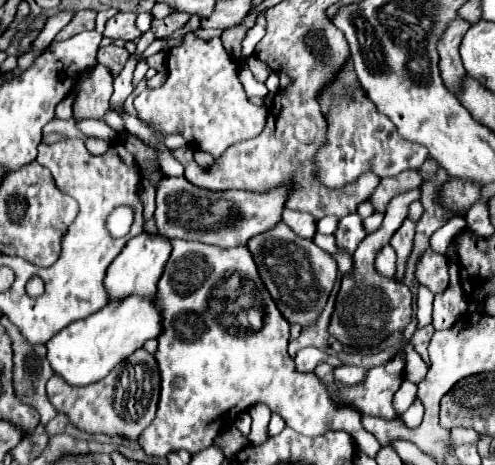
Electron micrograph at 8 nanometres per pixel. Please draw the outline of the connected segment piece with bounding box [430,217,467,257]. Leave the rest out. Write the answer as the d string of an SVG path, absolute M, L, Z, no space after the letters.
M454 217L450 219L442 228L438 229L430 237L430 247L437 253L449 257L447 249L456 234L467 226L467 222L463 217Z

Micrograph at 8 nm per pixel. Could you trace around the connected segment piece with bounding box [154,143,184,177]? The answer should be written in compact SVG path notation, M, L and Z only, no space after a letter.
M155 144L160 159L160 168L166 176L183 176L184 167L170 154L163 144Z

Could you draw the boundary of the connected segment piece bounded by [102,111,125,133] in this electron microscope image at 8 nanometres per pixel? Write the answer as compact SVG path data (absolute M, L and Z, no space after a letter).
M115 111L108 112L108 114L106 114L106 116L104 116L102 121L104 123L106 123L108 126L110 126L111 128L113 128L121 133L125 133L123 120L117 112L115 112Z

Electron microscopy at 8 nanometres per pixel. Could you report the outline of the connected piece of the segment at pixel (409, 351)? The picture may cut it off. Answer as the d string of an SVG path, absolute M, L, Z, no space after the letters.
M407 344L405 352L405 375L407 375L408 380L418 385L424 380L429 366L423 361L421 356L415 351L411 344Z

